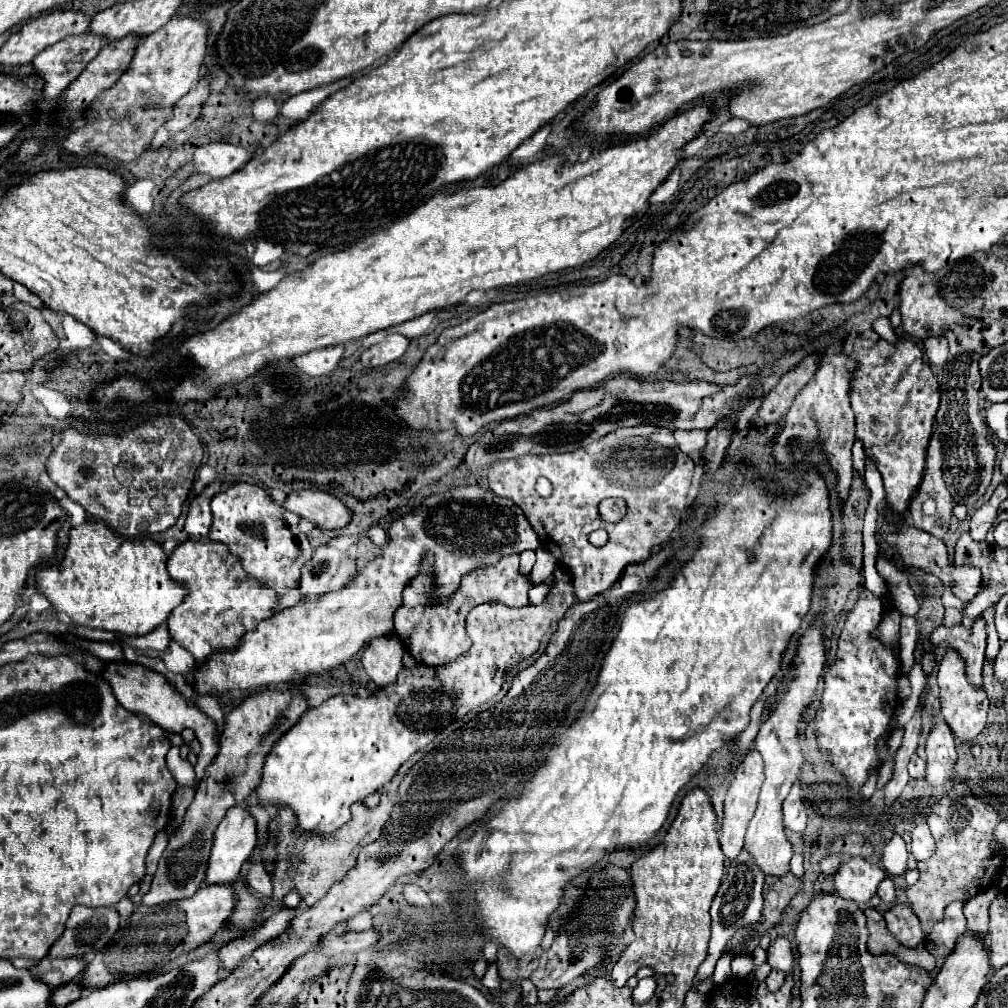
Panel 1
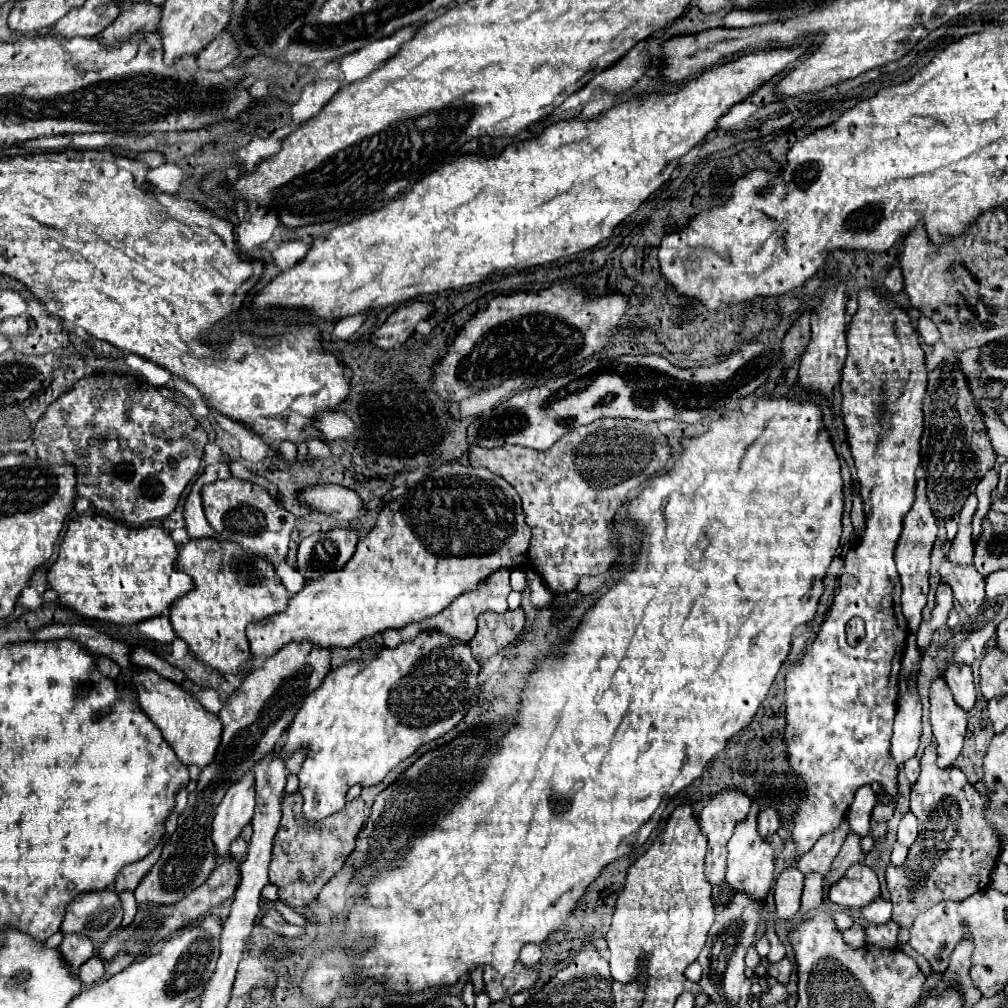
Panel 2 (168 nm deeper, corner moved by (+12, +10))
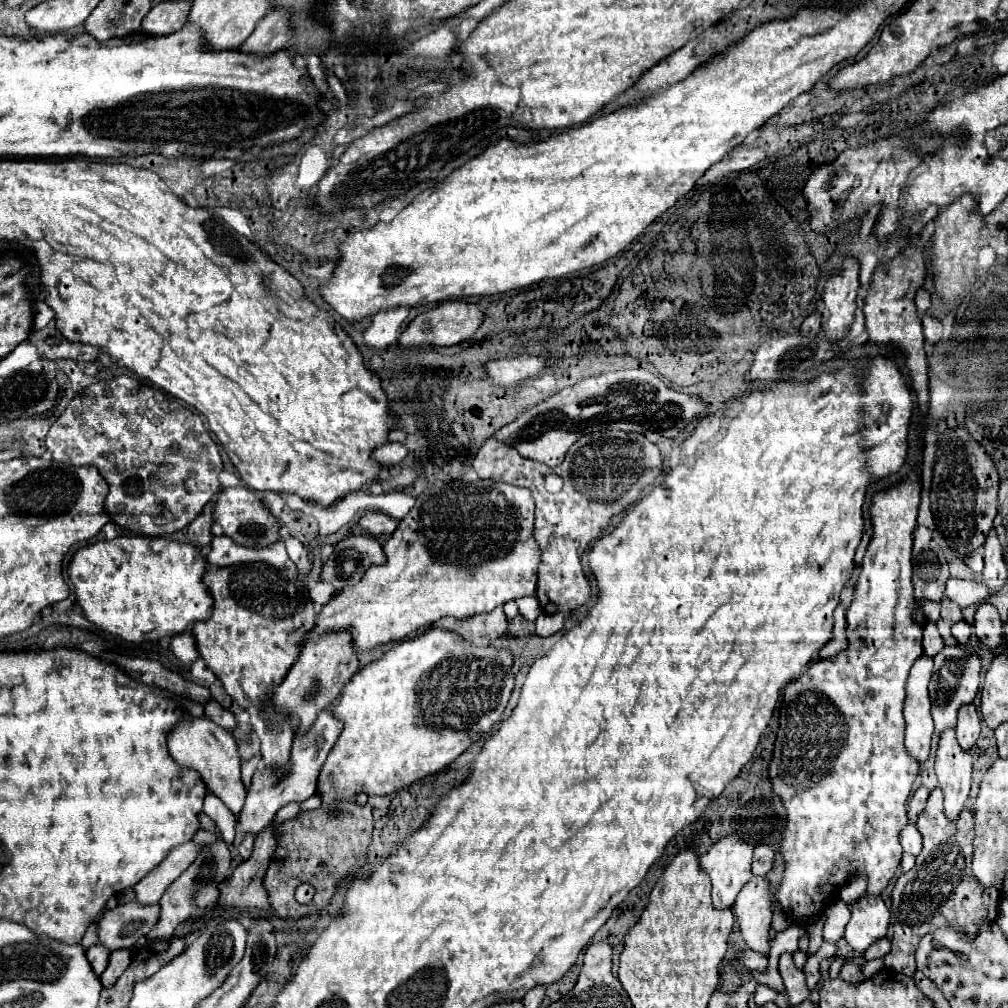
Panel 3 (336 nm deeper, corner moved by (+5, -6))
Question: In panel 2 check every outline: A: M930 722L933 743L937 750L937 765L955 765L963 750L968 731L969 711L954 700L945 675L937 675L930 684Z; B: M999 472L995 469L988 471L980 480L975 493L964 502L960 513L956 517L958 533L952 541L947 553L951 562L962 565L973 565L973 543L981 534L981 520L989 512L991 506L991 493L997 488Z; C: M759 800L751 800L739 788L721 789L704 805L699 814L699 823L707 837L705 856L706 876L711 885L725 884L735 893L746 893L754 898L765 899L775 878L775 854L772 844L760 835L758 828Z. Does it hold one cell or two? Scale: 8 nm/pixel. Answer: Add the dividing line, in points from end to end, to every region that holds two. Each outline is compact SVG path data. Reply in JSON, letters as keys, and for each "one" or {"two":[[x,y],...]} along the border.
{"A":"one","B":{"two":[[975,492],[978,500],[971,524],[971,538],[974,541]]},"C":{"two":[[752,800],[747,813],[734,825],[731,836],[727,841],[724,883]]}}

